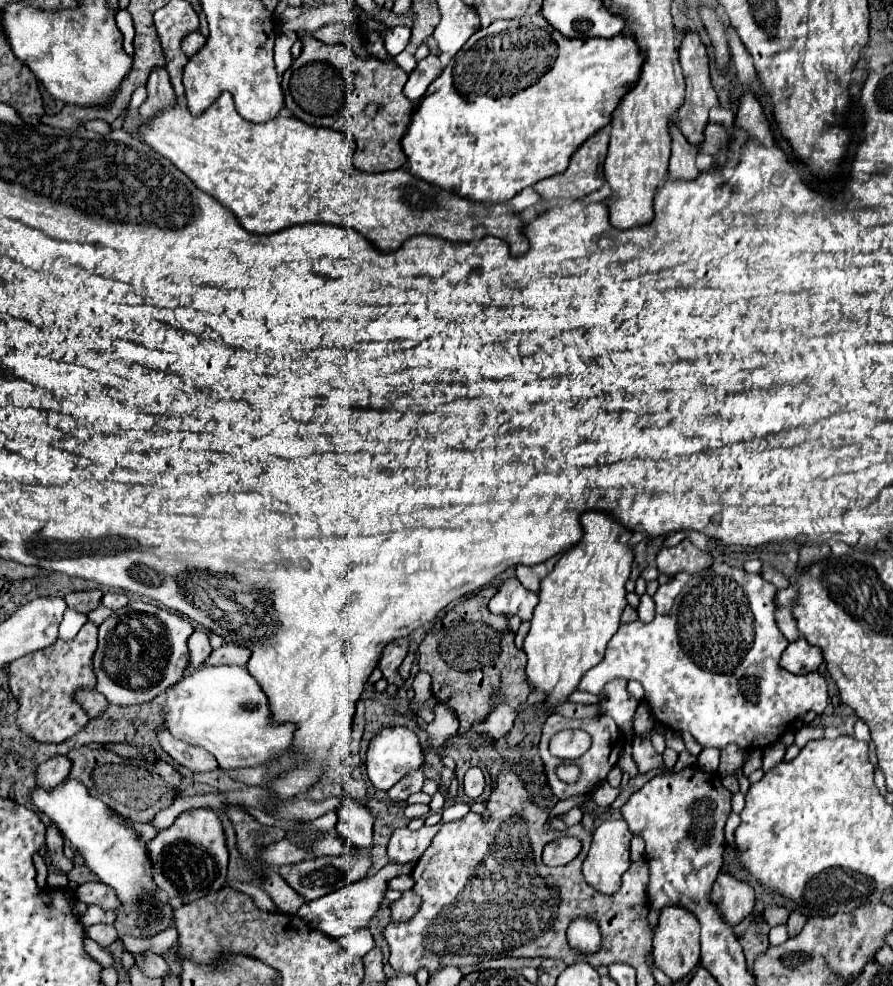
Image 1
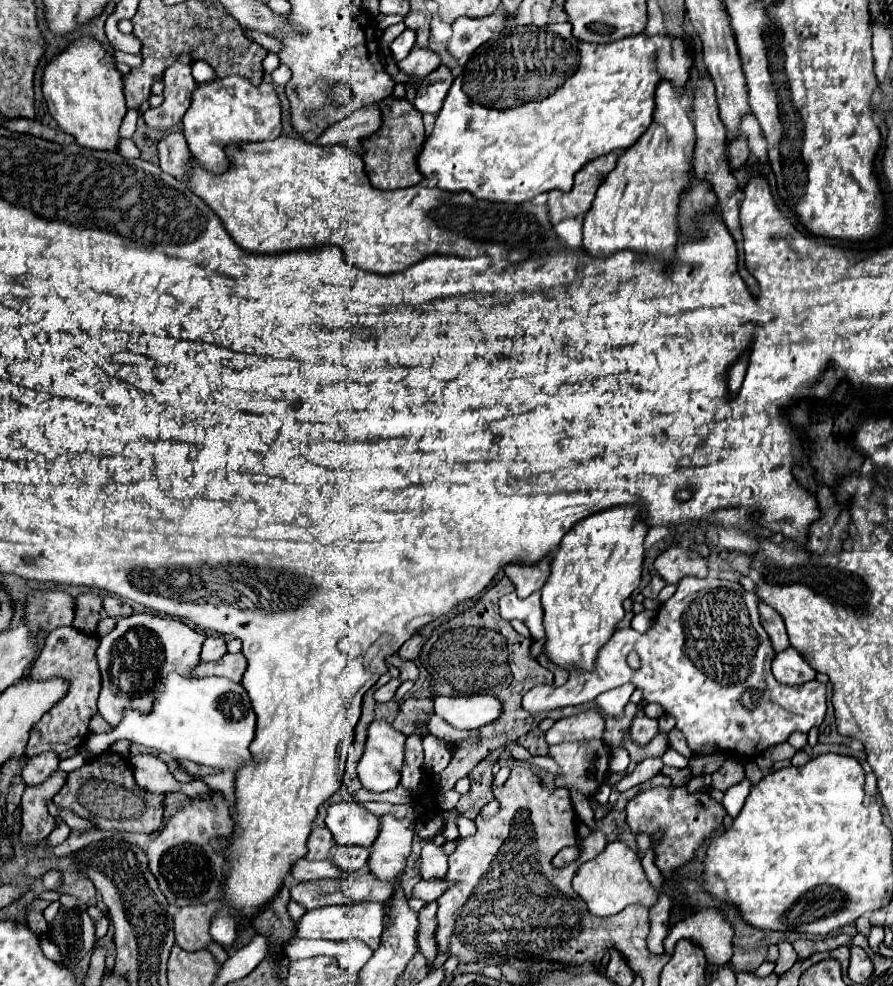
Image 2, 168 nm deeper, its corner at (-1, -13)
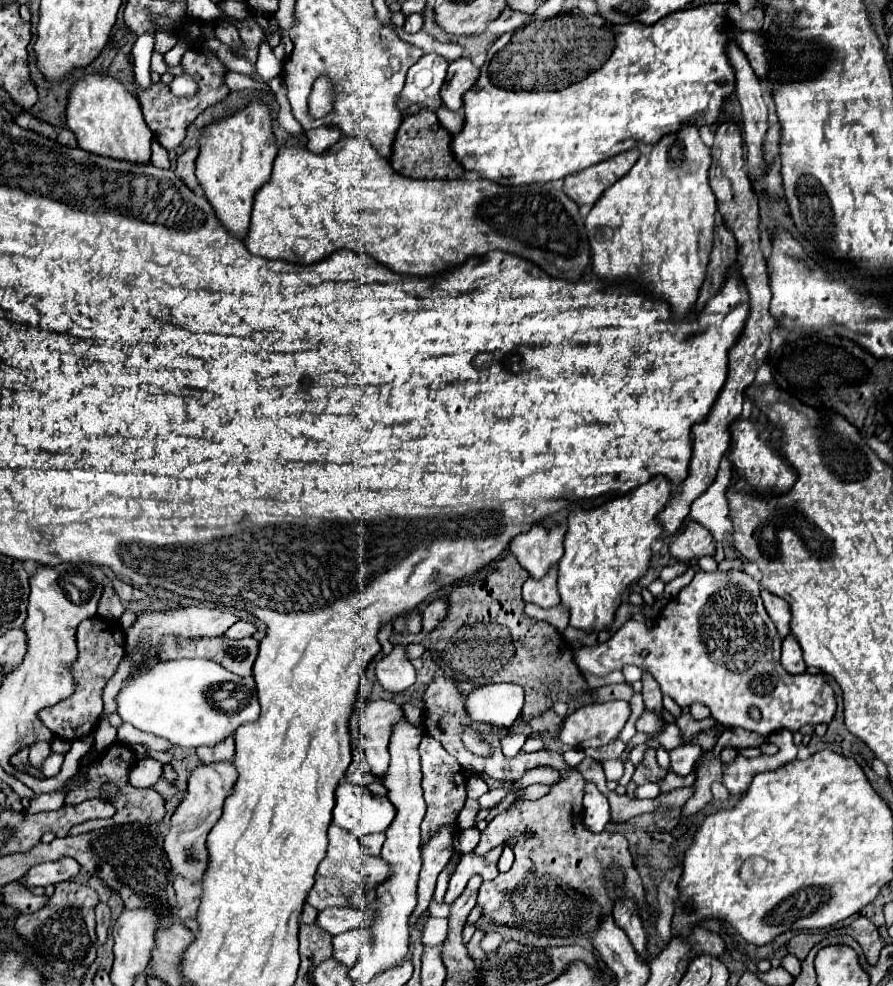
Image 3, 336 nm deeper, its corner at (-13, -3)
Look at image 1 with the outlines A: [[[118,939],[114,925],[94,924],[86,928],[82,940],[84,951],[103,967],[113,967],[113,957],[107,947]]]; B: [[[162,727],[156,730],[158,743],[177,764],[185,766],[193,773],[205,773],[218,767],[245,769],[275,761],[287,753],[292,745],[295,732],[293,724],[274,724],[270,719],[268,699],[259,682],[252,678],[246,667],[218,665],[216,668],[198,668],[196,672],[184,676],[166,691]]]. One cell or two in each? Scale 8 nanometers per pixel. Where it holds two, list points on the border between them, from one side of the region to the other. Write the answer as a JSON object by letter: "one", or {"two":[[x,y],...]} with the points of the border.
{"A":{"two":[[84,933],[101,946],[106,947]]},"B":{"two":[[162,726],[175,737],[192,745],[207,749],[219,766]]}}

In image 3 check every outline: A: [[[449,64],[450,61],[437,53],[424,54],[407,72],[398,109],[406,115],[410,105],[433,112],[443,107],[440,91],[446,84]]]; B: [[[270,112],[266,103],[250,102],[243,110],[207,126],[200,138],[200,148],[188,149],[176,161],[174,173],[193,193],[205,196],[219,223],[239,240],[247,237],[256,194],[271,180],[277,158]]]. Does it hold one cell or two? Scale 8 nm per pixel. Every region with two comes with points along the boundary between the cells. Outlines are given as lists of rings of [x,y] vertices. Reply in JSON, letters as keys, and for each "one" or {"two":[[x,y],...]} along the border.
{"A":"one","B":{"two":[[198,148],[194,174],[204,195]]}}

